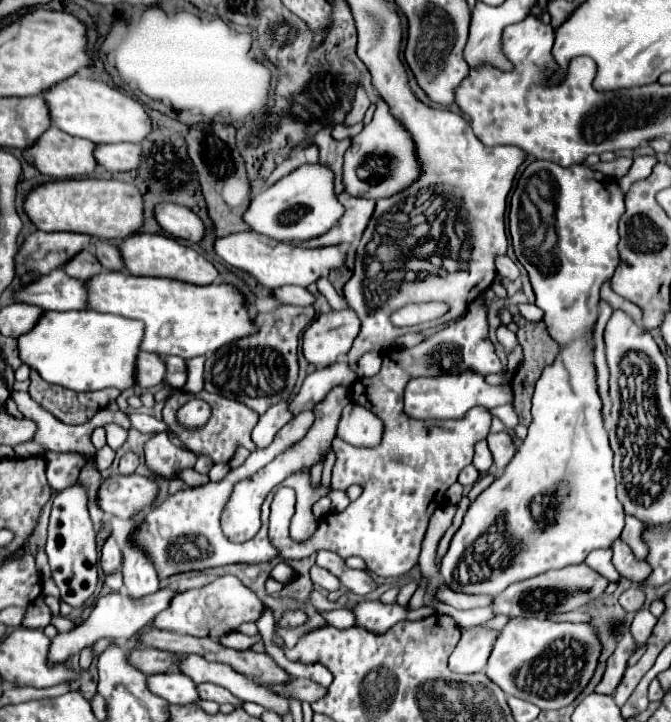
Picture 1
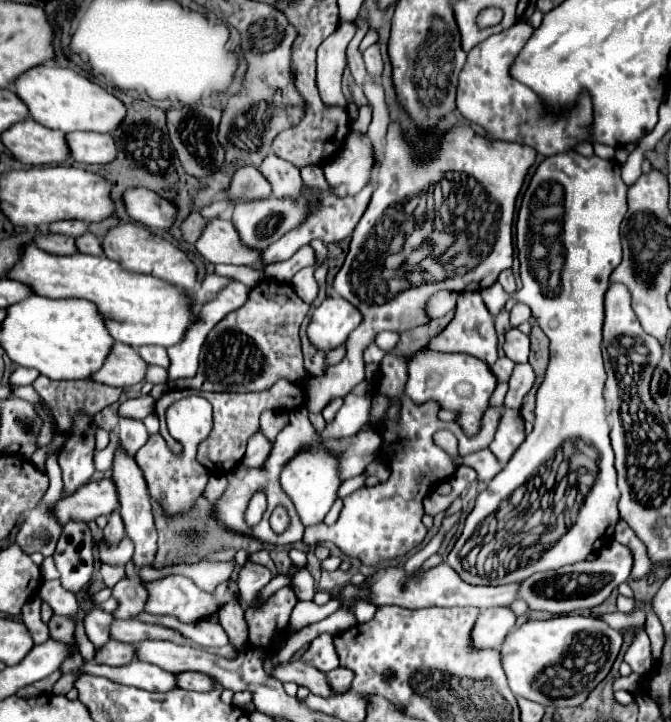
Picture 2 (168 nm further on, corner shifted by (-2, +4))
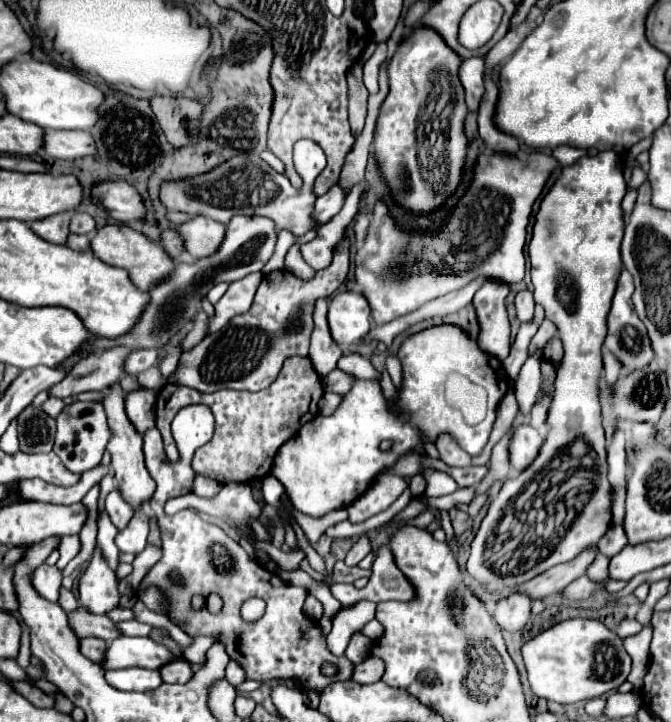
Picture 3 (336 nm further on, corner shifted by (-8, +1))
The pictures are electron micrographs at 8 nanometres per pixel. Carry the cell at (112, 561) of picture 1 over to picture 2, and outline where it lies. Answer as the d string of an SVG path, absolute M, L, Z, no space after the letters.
M115 511L115 513L109 515L109 523L103 529L103 535L105 535L107 543L117 543L117 539L125 537L125 527L123 527L123 519L121 519L119 511Z

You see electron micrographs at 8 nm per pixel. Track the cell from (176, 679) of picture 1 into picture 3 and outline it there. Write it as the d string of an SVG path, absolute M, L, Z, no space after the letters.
M123 668L123 670L107 670L107 682L117 690L127 692L147 692L161 686L161 676L157 670L147 668Z

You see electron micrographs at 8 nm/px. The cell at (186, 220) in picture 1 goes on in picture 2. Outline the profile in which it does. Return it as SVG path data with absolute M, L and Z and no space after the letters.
M129 189L123 199L127 205L127 213L145 227L169 231L177 219L177 207L149 189Z

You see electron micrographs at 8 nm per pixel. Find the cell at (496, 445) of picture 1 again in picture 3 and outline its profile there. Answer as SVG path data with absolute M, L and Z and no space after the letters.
M527 424L515 426L511 446L509 446L509 458L511 466L517 472L523 472L539 454L539 448L543 444L543 438Z

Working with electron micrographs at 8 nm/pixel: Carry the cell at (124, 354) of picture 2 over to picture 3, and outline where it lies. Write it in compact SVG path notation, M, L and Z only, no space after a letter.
M115 346L101 354L83 358L81 362L75 364L75 368L71 370L71 374L67 374L65 380L61 380L59 384L47 390L49 398L63 400L67 396L75 396L75 394L89 392L89 390L105 392L111 384L119 382L125 376L123 362L127 354L129 354L127 348Z

